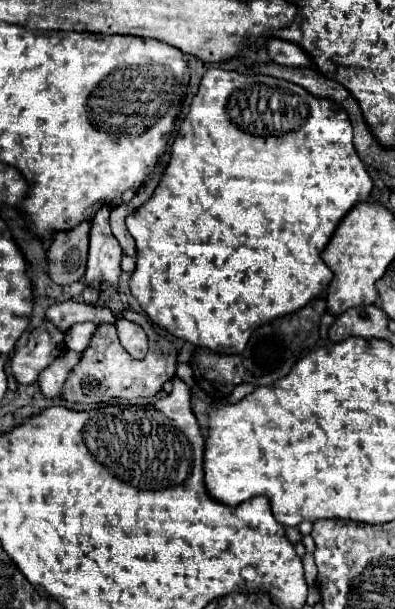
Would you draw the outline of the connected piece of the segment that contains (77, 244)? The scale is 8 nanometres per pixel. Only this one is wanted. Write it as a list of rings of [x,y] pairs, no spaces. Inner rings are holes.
[[[81,222],[71,232],[57,232],[49,252],[49,278],[55,284],[73,284],[83,280],[89,248],[89,222]]]

